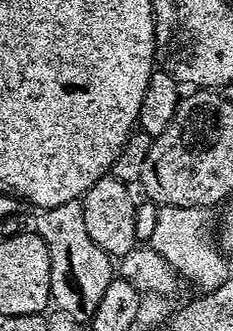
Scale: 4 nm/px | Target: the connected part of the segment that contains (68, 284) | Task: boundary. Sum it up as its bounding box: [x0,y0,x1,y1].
[35,203,114,313]

